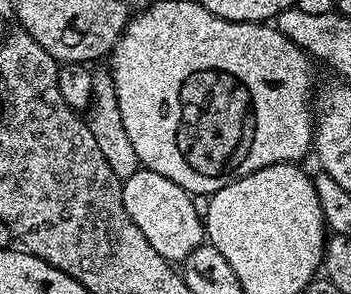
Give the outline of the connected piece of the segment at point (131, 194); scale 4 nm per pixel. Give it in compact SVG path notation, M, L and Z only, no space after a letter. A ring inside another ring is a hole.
M139 167L131 177L122 182L122 198L124 211L140 227L140 232L152 248L164 255L171 263L182 263L192 251L199 249L204 243L204 218L196 213L193 207L194 197L184 191L172 179L164 179L164 175L156 175L156 171Z

